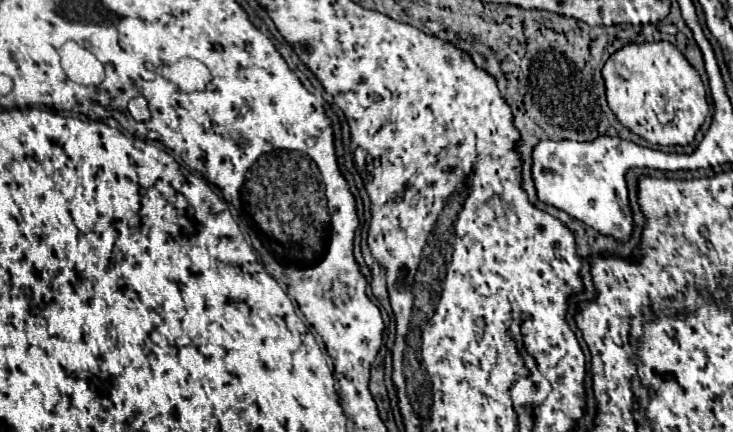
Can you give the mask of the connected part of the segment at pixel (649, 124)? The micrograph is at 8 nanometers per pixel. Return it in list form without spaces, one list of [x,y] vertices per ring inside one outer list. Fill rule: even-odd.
[[[670,42],[628,44],[604,64],[608,106],[616,118],[636,136],[658,146],[688,146],[708,116],[706,90],[700,74],[690,66],[682,52]],[[656,112],[672,112],[668,124],[656,120]]]

